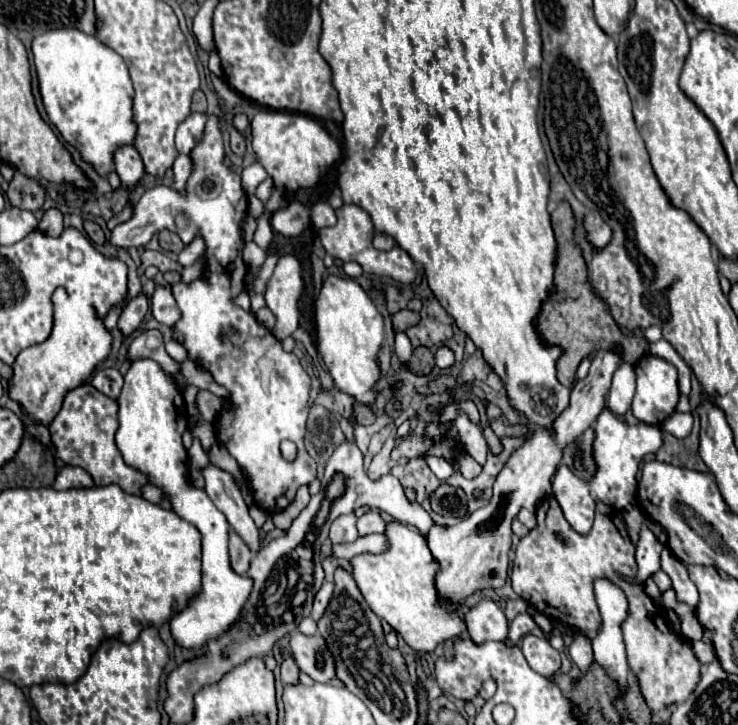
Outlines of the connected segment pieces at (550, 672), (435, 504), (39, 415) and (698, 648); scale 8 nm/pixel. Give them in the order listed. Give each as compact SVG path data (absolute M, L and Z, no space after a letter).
M528 634L522 638L520 648L522 648L524 658L528 660L530 668L536 670L538 674L552 678L560 670L560 654L550 646L548 640Z
M440 484L438 490L430 496L432 510L440 516L456 516L466 518L468 516L468 500L462 488L454 488L450 484Z
M64 288L54 292L52 302L54 330L50 338L38 346L22 350L12 366L14 374L8 380L8 396L26 410L26 416L36 426L50 426L62 406L64 394L92 376L94 368L106 360L112 344L110 332L104 328L102 318L96 316L88 302L72 302Z
M698 640L698 642L692 642L692 650L694 650L694 654L698 656L698 660L700 660L702 664L708 664L708 662L712 662L712 660L716 658L716 652L714 652L714 648L712 648L710 644L704 644L702 640Z

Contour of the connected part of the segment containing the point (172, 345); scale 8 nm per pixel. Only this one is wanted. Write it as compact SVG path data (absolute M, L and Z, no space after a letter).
M176 340L166 342L166 352L176 360L176 362L184 362L188 358L188 352L184 352L182 344L176 344Z

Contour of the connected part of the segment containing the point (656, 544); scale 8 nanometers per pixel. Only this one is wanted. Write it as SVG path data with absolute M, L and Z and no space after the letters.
M640 528L640 540L636 546L636 562L638 562L638 574L634 578L634 582L642 582L646 580L650 574L660 570L660 548L664 548L664 544L646 528Z

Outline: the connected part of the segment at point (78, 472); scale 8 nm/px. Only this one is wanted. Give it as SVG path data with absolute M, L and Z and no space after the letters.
M64 466L58 470L52 488L70 490L70 488L90 488L94 486L90 474L78 466Z

